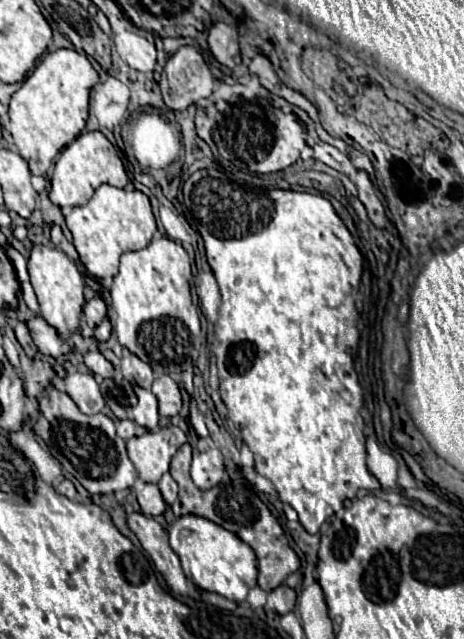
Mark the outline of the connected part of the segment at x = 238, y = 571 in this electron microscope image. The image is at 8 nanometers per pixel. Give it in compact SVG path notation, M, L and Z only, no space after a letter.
M186 514L170 524L168 534L170 546L178 554L186 578L192 580L198 588L242 602L248 590L256 586L256 554L234 532L228 532L226 528L214 524L212 520L206 520L204 516Z

